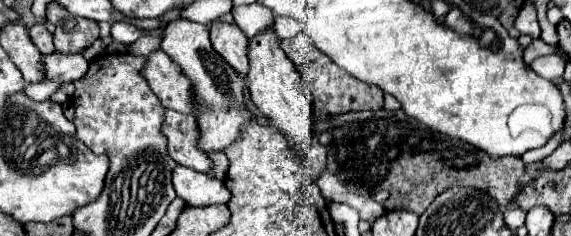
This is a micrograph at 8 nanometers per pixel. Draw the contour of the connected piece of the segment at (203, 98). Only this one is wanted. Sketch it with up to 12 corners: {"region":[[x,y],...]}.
{"region":[[177,18],[161,50],[193,88],[199,150],[223,152],[257,116],[205,24]]}

